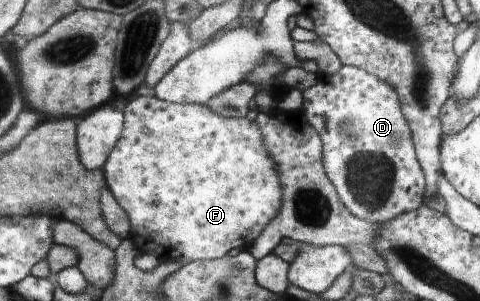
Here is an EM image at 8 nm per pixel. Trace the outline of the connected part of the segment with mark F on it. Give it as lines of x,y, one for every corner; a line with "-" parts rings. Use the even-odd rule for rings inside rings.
141,95
127,103
124,115
123,137
118,146
115,147
114,153
110,155
105,171
108,187
113,190
130,219
131,231
129,231
128,236
134,240
136,253
154,253
160,261
167,261
167,259
177,260
183,257
185,259
219,259
225,257
233,247
235,249
240,247
243,251
249,251
262,231
274,221
274,217
282,207
282,181
279,179
276,163
263,143
263,135
258,128
258,123
255,120
250,121
246,116
224,118
215,113
208,105
174,104
147,95

